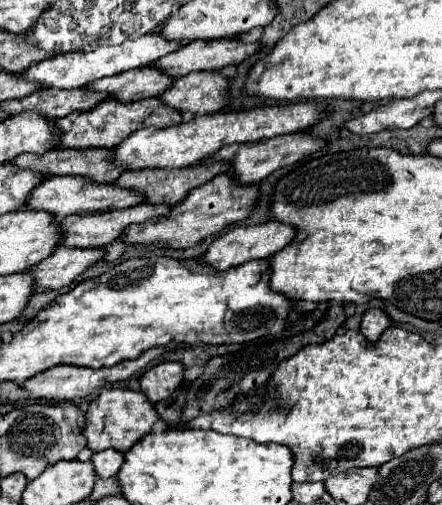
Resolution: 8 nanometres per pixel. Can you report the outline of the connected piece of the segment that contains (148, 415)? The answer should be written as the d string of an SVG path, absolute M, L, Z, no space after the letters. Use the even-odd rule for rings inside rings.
M104 389L86 411L86 425L82 429L82 435L88 441L88 449L102 451L102 449L116 449L116 451L128 451L138 439L148 435L158 421L158 415L152 407L152 403L146 399L140 391L130 389Z

